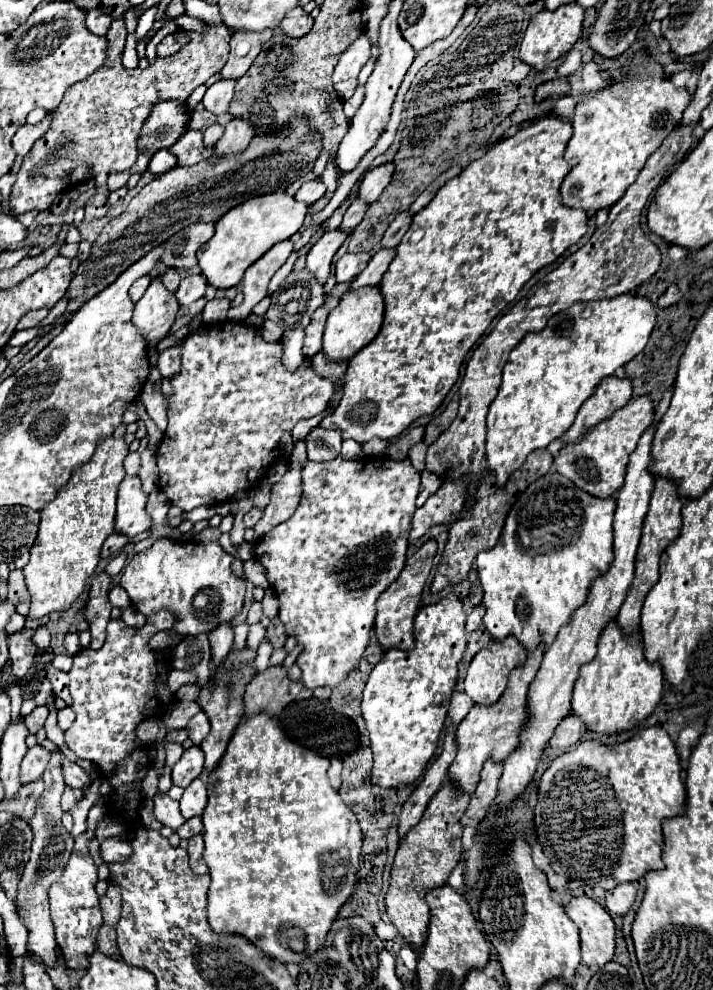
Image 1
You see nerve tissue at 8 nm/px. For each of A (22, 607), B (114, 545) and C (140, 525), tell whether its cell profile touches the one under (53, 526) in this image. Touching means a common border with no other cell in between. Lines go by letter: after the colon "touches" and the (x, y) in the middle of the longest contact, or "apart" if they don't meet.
A: touches (28, 592)
B: touches (103, 544)
C: touches (115, 503)

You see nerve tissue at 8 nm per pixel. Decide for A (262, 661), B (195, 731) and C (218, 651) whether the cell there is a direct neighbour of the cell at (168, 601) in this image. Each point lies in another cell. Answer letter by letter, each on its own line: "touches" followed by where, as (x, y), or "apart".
A: apart
B: apart
C: touches (218, 625)

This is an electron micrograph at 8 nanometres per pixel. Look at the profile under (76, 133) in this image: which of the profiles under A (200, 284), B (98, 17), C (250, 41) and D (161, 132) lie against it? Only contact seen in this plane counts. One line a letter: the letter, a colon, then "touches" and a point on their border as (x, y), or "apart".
A: apart
B: touches (109, 27)
C: touches (228, 52)
D: touches (142, 125)

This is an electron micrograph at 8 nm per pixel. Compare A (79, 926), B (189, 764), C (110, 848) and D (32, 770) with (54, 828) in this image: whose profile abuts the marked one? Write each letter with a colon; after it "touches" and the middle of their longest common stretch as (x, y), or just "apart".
A: touches (48, 897)
B: apart
C: apart
D: touches (46, 766)

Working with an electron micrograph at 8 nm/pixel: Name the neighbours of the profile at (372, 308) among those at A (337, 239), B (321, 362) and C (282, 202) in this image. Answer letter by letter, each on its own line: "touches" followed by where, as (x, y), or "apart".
A: apart
B: touches (332, 360)
C: apart

